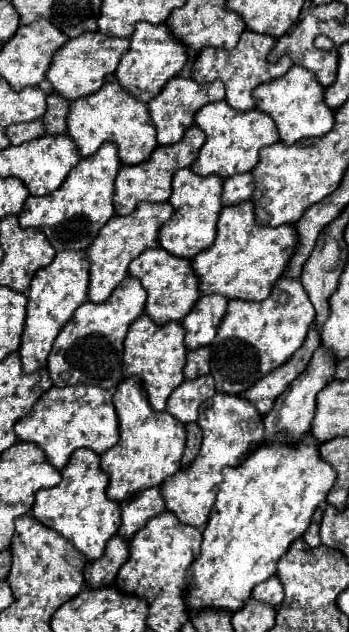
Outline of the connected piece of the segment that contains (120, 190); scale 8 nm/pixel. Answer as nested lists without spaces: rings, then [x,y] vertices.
[[[193,125],[193,127],[187,129],[185,137],[179,143],[159,145],[153,151],[153,155],[147,161],[139,163],[139,165],[123,165],[119,169],[119,175],[117,175],[117,181],[115,181],[115,197],[113,197],[115,213],[117,215],[133,213],[133,209],[143,201],[147,201],[147,203],[165,203],[165,201],[169,201],[173,171],[191,167],[193,161],[197,159],[199,151],[201,151],[201,147],[203,147],[203,143],[205,143],[205,133],[197,125]]]

